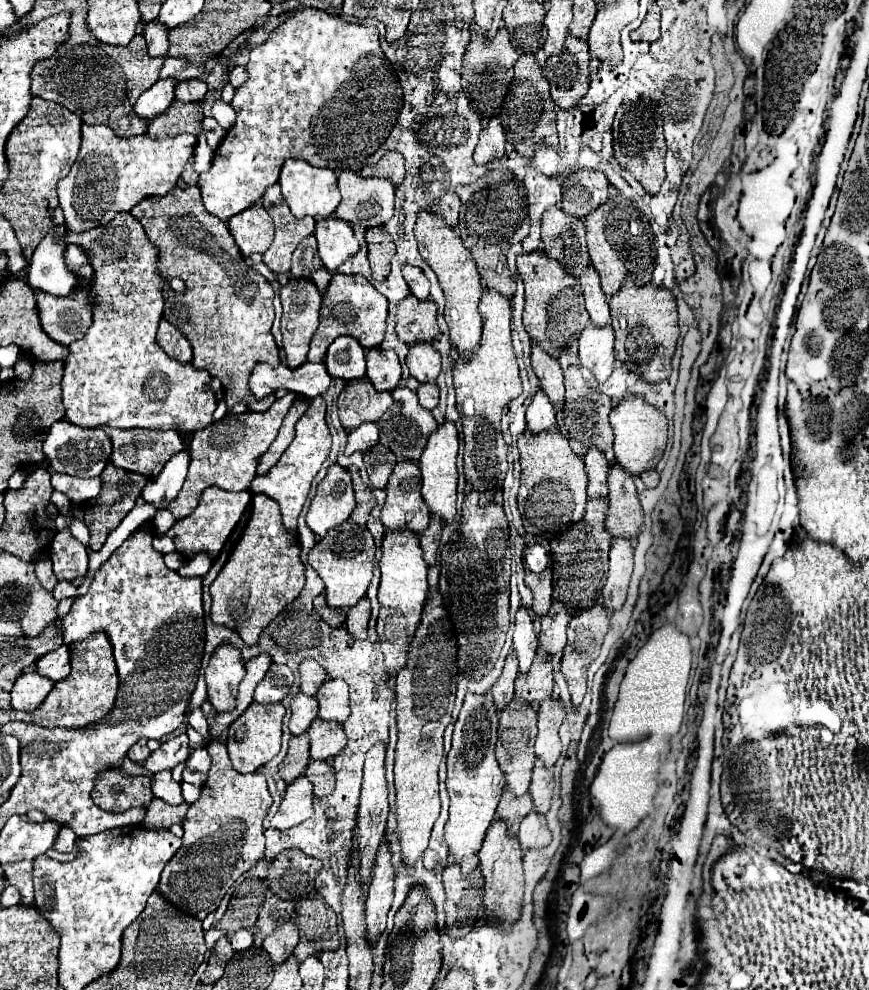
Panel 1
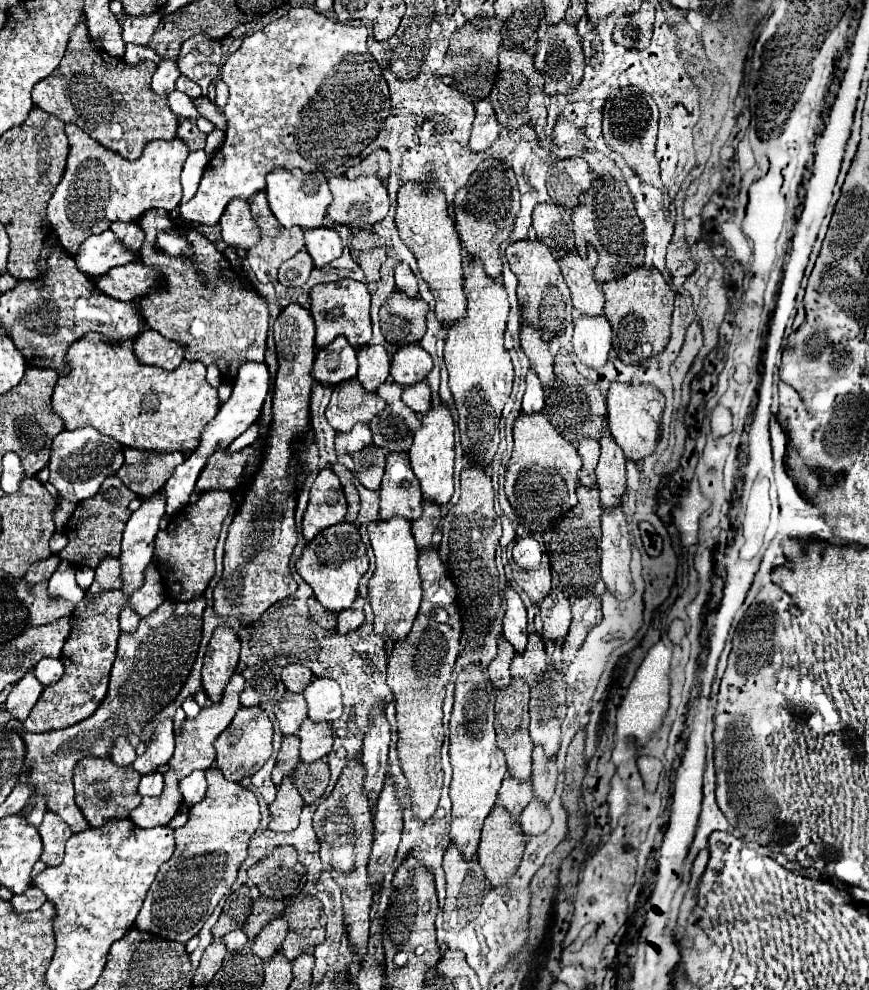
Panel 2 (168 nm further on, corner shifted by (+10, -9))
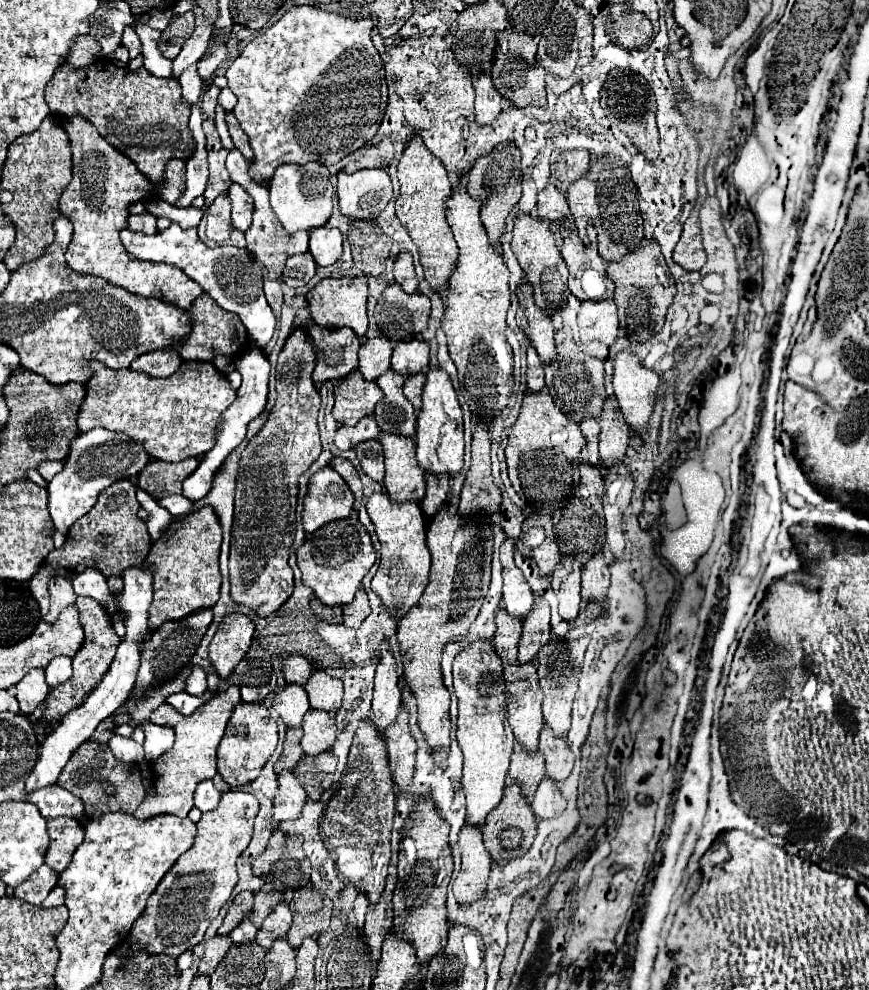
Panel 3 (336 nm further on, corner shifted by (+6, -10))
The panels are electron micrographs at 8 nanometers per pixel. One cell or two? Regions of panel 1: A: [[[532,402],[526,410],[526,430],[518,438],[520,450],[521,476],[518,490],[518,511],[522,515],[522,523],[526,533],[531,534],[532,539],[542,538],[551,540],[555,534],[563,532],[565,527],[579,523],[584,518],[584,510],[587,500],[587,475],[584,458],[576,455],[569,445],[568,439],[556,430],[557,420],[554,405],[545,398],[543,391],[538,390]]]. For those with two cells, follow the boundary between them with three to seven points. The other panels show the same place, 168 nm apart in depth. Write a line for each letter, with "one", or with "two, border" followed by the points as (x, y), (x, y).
A: two, border (555, 429), (548, 429), (537, 433), (525, 432)

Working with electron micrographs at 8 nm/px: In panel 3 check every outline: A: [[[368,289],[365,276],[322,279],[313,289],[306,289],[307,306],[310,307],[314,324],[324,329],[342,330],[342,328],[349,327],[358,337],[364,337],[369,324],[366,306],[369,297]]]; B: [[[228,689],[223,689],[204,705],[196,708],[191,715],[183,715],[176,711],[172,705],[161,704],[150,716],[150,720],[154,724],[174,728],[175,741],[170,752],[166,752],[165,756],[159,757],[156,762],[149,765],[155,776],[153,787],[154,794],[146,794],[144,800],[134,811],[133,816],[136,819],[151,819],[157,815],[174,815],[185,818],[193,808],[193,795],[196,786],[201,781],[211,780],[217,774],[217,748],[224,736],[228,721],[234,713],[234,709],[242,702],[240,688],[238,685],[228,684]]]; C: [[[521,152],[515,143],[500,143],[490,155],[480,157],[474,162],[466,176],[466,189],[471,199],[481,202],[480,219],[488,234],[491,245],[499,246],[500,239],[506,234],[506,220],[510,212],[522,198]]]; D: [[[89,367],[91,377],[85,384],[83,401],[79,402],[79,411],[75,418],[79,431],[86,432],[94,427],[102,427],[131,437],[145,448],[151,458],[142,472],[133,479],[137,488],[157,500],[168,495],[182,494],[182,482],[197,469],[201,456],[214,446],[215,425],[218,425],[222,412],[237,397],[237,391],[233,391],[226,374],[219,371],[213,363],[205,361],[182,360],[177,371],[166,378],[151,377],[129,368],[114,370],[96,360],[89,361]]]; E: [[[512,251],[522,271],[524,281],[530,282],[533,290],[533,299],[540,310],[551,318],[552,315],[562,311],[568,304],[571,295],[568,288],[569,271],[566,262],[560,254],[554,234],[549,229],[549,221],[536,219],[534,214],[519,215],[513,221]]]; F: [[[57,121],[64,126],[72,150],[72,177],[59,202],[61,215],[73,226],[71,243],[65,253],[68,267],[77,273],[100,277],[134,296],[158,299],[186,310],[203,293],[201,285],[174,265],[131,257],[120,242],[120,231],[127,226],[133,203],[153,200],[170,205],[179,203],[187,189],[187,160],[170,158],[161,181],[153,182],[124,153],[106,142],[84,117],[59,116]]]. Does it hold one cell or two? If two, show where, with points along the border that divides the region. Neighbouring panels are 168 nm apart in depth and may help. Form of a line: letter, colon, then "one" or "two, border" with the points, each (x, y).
A: one
B: one
C: one
D: two, border (199, 459), (190, 456), (177, 462), (165, 462), (155, 458), (151, 460)
E: one
F: one

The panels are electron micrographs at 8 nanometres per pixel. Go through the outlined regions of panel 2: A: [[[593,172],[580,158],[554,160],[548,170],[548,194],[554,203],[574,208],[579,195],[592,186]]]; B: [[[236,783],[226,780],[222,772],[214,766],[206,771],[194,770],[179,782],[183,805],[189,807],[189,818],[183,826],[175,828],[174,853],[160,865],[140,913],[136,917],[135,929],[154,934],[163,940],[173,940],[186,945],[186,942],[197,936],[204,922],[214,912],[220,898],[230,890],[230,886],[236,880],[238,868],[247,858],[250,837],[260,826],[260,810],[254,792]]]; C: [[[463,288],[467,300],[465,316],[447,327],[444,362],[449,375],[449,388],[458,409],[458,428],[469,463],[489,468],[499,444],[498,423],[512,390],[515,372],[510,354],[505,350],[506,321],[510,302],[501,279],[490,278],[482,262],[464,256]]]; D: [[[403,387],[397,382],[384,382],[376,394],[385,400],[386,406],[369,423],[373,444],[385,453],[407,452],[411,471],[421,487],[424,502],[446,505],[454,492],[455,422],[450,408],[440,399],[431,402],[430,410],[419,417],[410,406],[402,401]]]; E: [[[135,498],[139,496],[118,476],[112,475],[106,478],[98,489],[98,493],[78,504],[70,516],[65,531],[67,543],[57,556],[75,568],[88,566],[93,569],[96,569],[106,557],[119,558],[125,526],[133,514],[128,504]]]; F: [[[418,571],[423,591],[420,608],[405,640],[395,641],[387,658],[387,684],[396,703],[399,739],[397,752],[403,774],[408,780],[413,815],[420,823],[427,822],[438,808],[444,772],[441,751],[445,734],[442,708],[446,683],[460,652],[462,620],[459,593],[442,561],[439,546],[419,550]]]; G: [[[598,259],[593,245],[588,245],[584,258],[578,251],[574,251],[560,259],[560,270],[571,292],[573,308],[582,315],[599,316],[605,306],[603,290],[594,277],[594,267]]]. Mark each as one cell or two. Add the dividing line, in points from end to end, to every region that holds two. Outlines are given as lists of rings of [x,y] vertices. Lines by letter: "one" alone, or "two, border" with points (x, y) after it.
A: one
B: two, border (205, 771), (205, 796), (189, 807)
C: one
D: two, border (421, 417), (419, 425), (413, 432), (412, 442), (407, 452)
E: one
F: one
G: one

